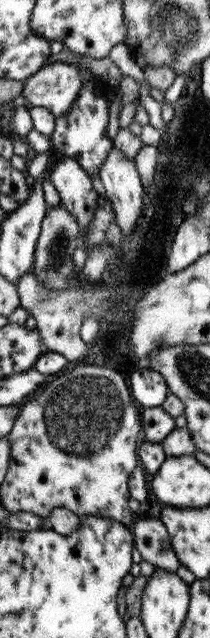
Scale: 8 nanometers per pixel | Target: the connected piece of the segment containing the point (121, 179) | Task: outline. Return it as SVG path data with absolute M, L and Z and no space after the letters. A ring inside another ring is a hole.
M113 141L97 176L115 214L115 225L119 228L121 238L127 240L141 212L144 192L134 162L130 162L115 148Z

